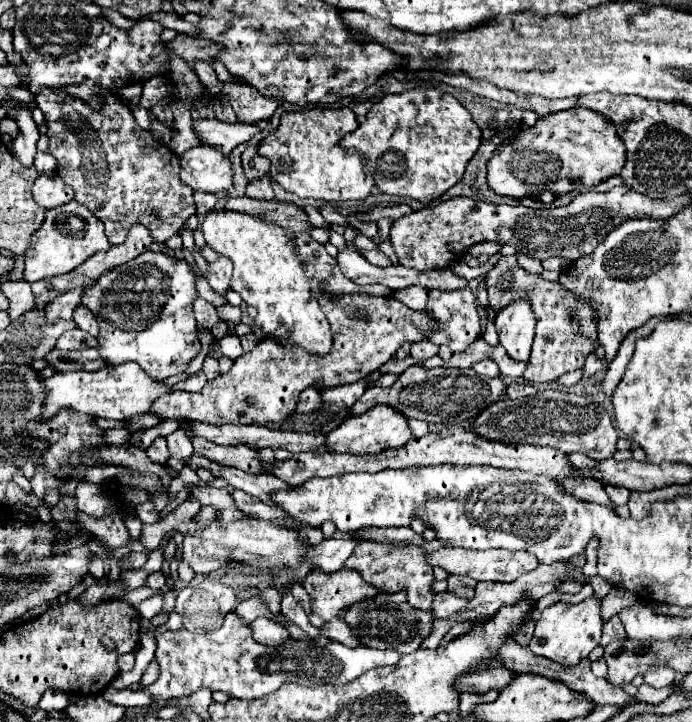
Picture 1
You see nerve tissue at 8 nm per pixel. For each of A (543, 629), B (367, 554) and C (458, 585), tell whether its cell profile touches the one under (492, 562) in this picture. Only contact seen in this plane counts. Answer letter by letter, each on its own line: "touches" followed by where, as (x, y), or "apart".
A: apart
B: touches (427, 561)
C: touches (465, 576)

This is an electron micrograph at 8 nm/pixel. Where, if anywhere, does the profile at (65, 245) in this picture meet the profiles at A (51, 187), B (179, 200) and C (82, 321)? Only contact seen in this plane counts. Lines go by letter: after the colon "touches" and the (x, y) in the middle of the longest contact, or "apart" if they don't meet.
A: touches (59, 205)
B: touches (96, 217)
C: apart

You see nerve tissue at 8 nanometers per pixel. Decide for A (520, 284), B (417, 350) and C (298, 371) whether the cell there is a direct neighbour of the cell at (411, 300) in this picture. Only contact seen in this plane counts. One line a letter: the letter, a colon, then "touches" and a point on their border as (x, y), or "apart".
A: apart
B: apart
C: touches (405, 304)

